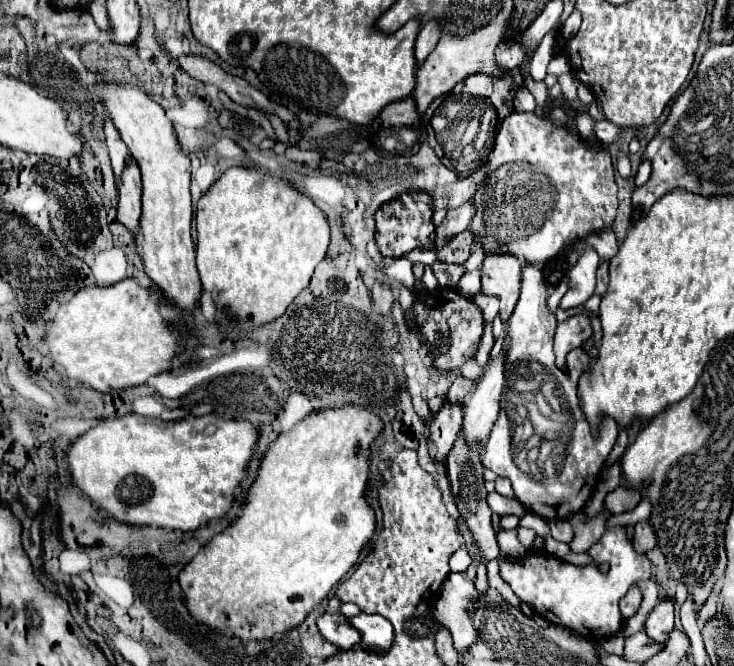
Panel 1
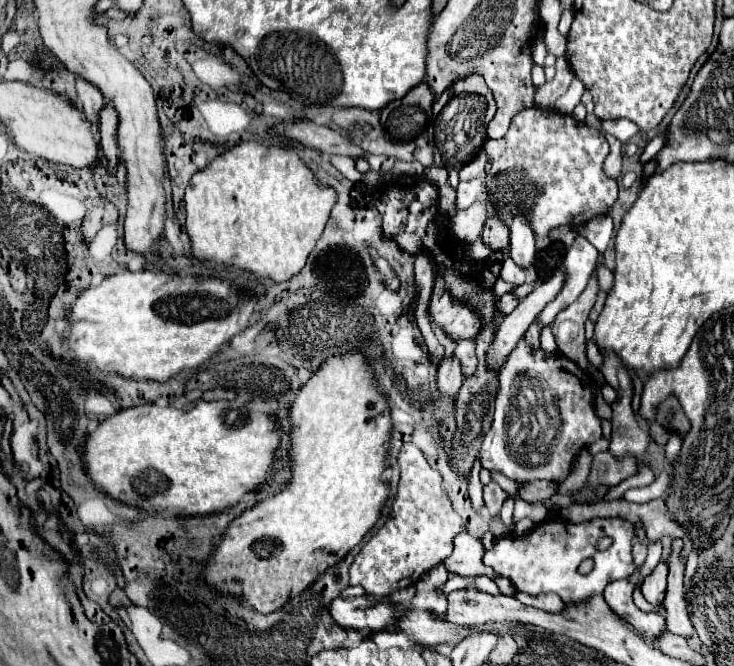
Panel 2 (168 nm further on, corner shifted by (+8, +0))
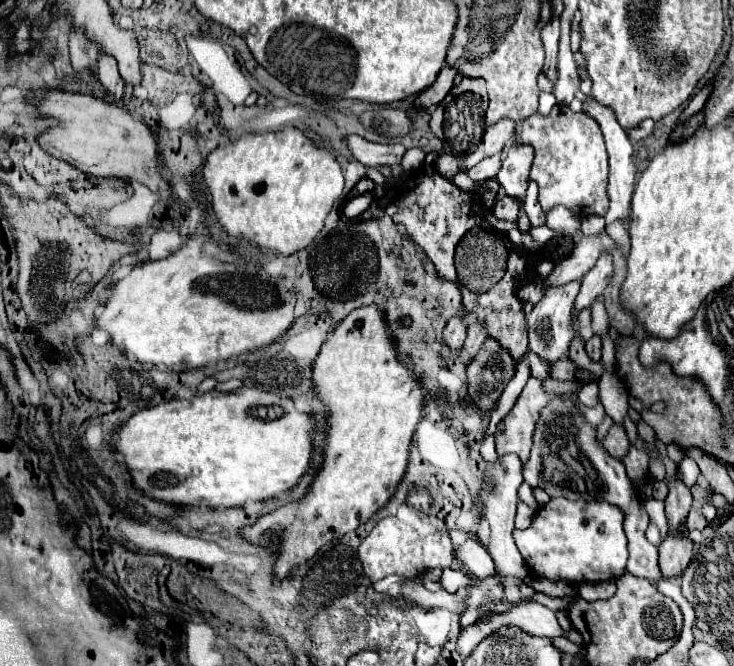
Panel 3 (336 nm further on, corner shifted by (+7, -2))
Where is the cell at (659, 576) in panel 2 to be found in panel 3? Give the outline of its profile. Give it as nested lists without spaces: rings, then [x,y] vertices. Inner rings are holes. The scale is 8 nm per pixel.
[[[686,528],[678,532],[678,536],[670,536],[660,544],[658,566],[666,580],[678,578],[684,574],[684,568],[692,560],[692,542],[686,538]]]

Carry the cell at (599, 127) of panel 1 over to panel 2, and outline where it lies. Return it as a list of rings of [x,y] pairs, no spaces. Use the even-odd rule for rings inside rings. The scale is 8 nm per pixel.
[[[627,118],[605,120],[605,122],[603,122],[603,130],[605,130],[605,132],[609,132],[609,134],[613,134],[613,136],[617,136],[623,144],[625,144],[625,142],[629,142],[635,134],[639,134],[639,132],[641,132],[641,130],[639,130],[639,126],[637,126],[635,122],[631,122],[631,120],[627,120]]]

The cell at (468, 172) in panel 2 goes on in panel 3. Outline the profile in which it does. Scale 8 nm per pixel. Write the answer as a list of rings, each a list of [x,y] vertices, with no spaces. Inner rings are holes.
[[[512,120],[488,126],[486,134],[484,134],[484,148],[486,148],[484,156],[490,158],[490,156],[502,152],[504,144],[510,144],[510,134],[512,132],[514,132],[514,122]]]

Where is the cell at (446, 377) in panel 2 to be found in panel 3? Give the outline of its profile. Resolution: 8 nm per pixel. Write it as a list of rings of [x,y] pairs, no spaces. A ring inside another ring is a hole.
[[[454,316],[446,328],[444,328],[444,344],[452,350],[458,352],[464,346],[464,338],[466,338],[466,324],[462,322],[464,316]]]

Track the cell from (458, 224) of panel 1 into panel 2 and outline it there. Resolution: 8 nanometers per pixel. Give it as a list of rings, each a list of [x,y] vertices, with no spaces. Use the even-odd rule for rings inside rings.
[[[473,178],[469,182],[461,180],[457,186],[457,208],[471,206],[475,198],[487,198],[487,188],[483,184],[483,178]]]

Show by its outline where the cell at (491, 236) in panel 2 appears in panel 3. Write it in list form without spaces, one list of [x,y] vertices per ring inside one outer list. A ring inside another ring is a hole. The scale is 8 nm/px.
[[[500,196],[492,208],[492,214],[498,220],[506,220],[506,222],[516,222],[518,220],[518,200],[510,200],[508,196]]]

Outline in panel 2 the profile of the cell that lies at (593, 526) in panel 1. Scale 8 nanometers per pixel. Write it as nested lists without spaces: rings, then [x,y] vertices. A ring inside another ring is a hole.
[[[607,450],[607,452],[595,454],[593,466],[591,466],[591,474],[589,474],[589,482],[591,484],[615,486],[615,484],[623,482],[625,478],[637,474],[637,470],[639,470],[639,466],[637,466],[637,460],[633,456],[615,458]]]

